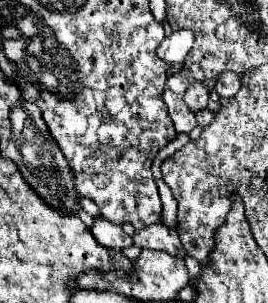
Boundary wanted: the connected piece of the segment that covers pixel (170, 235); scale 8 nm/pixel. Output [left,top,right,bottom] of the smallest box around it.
[134,223,186,259]

